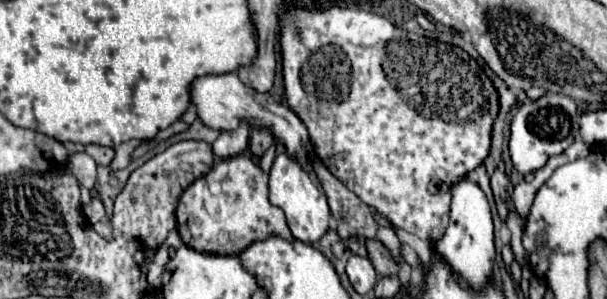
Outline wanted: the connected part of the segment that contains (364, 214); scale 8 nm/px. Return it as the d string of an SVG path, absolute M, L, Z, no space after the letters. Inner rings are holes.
M313 159L313 161L311 161L311 167L313 167L313 173L315 173L315 177L319 179L319 183L321 183L321 187L323 187L323 191L325 191L327 199L329 199L331 213L333 213L333 217L335 217L337 223L339 223L339 227L337 227L339 237L341 237L341 239L349 239L349 237L351 237L351 231L361 231L361 235L369 235L369 239L381 241L381 243L389 249L389 253L393 255L393 259L395 259L397 263L401 263L403 257L401 257L401 241L399 241L399 237L397 237L397 231L395 231L393 227L381 227L381 225L373 219L373 213L371 213L371 209L369 209L369 205L363 205L363 201L359 201L359 197L355 197L355 193L351 193L341 181L337 181L337 179L329 173L329 169L327 169L325 165L321 165L319 159Z

